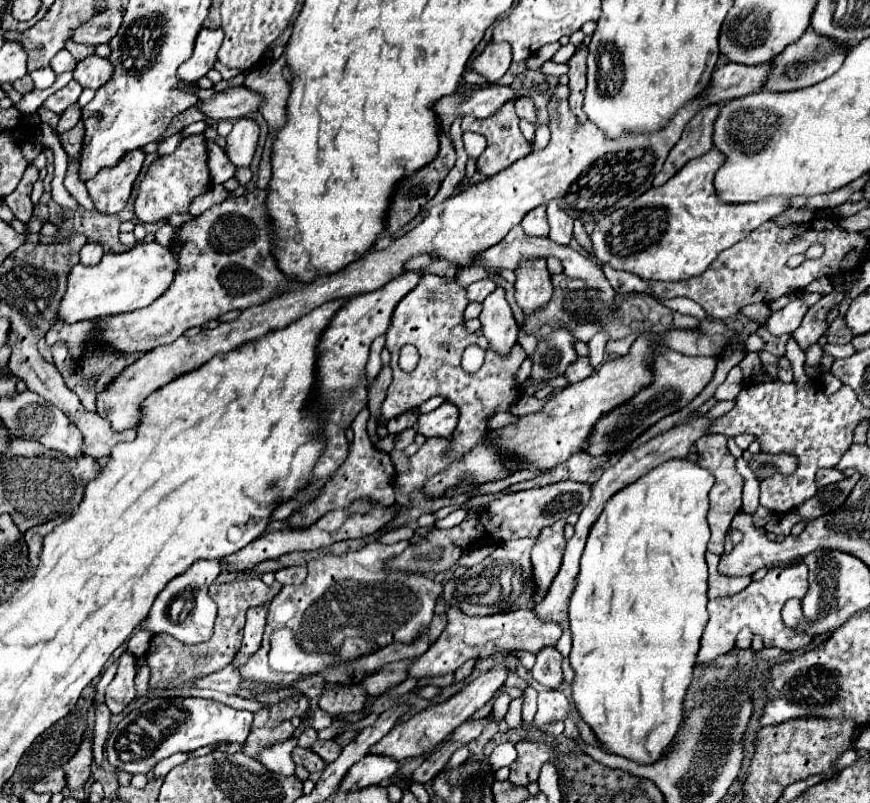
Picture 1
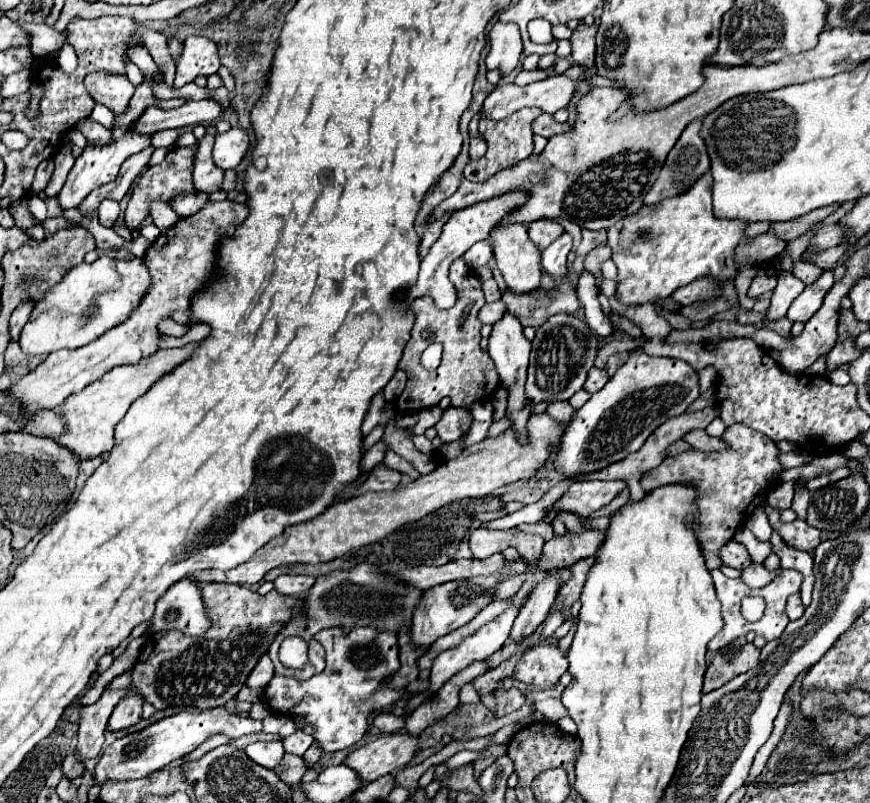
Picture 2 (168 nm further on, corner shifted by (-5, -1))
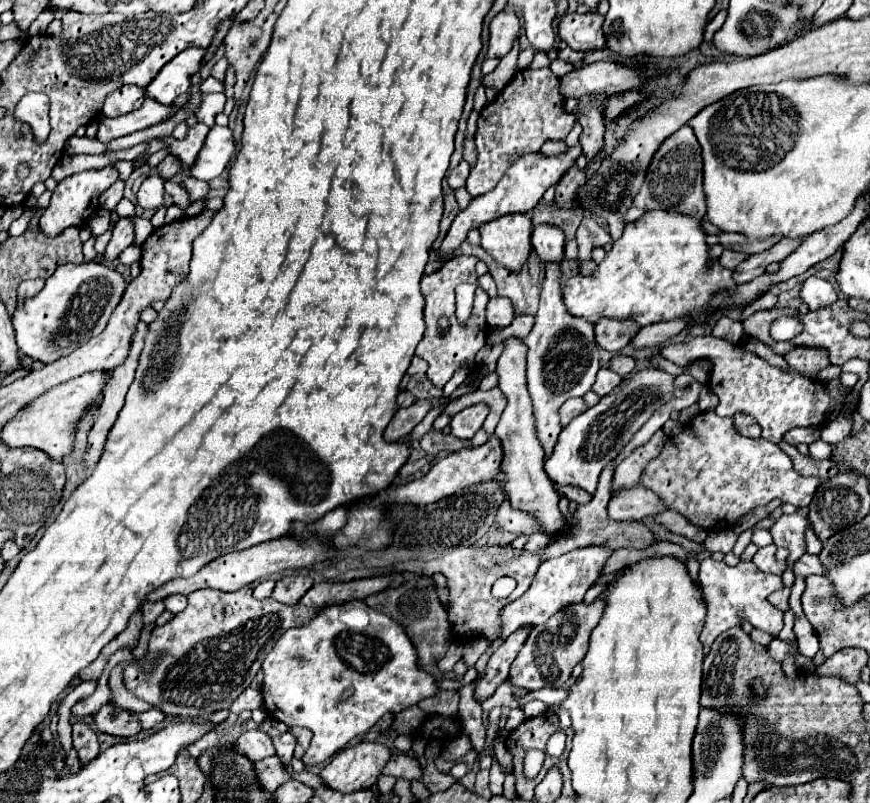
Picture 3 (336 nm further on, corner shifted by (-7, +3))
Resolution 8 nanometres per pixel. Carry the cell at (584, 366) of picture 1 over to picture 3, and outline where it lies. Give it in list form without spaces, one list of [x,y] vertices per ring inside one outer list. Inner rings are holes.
[[[602,367],[602,369],[598,371],[598,375],[596,375],[596,381],[594,381],[594,385],[592,385],[592,391],[598,393],[600,397],[604,397],[604,395],[608,395],[620,381],[622,381],[622,377],[620,377],[618,373]]]

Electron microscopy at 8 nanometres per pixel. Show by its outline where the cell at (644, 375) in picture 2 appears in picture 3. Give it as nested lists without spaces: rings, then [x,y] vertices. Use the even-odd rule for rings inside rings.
[[[646,367],[646,369],[634,371],[632,375],[634,377],[622,379],[618,389],[602,397],[598,405],[588,407],[586,413],[580,413],[580,417],[574,417],[566,427],[562,427],[554,453],[544,465],[548,477],[554,483],[574,485],[574,487],[586,489],[588,493],[594,493],[600,471],[622,451],[622,447],[652,417],[652,413],[662,403],[670,401],[670,397],[674,395],[676,377],[662,369]]]

